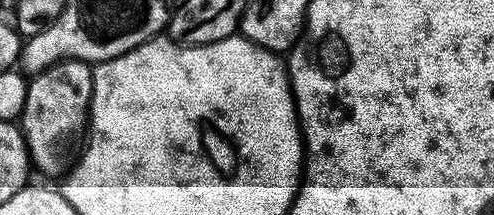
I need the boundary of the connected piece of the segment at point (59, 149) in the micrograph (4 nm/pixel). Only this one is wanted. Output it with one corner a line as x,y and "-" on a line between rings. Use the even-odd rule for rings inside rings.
68,59
30,78
21,114
21,132
34,168
36,165
39,169
51,169
61,164
67,144
82,129
84,132
89,121
92,76
93,69
88,62

